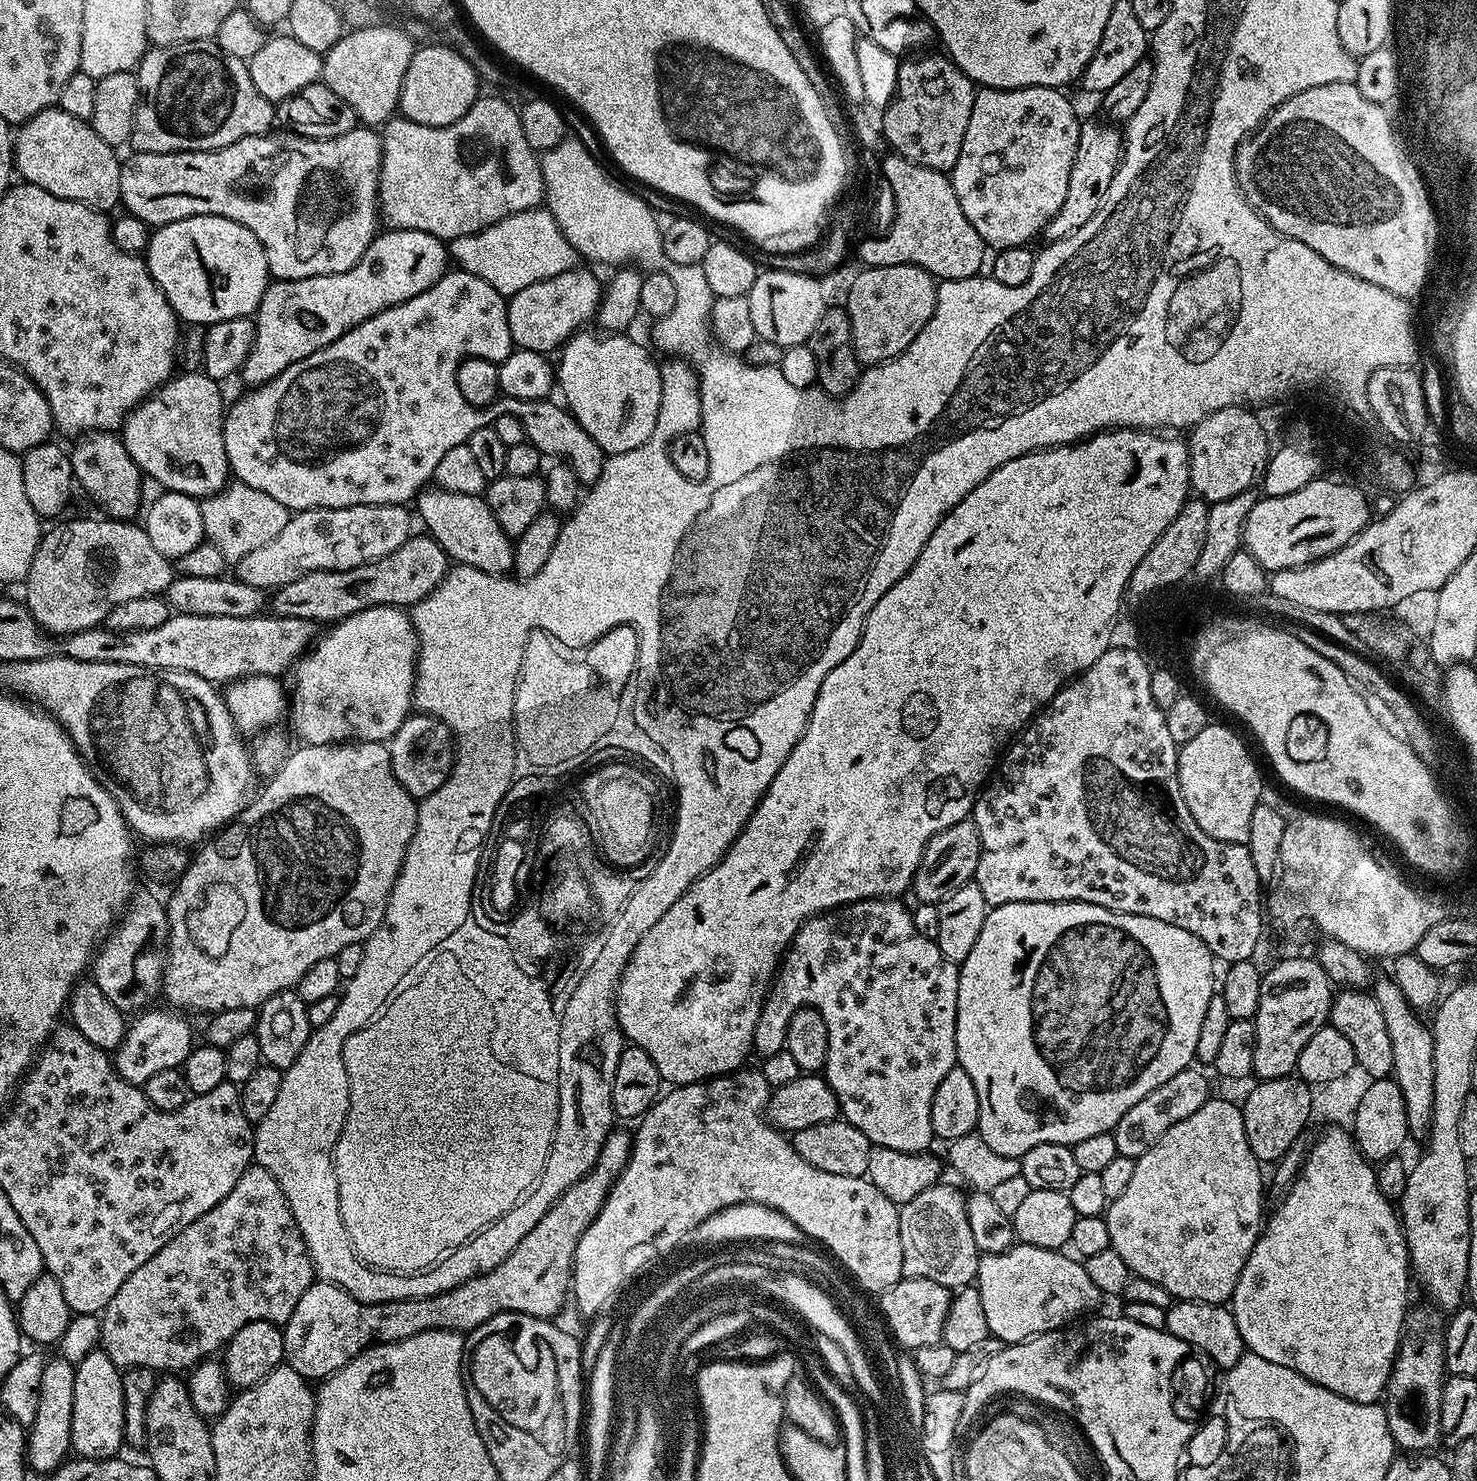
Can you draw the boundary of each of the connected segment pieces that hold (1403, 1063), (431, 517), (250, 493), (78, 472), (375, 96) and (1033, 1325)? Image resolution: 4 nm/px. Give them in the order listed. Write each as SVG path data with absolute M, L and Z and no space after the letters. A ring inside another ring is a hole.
M1392 978L1386 980L1377 979L1371 985L1371 995L1375 996L1378 1007L1382 1009L1382 1018L1386 1018L1386 1030L1390 1033L1390 1044L1394 1049L1394 1066L1392 1067L1391 1079L1402 1090L1402 1098L1406 1098L1406 1118L1408 1119L1408 1131L1413 1137L1427 1137L1428 1128L1434 1118L1434 1038L1431 1027L1419 1020L1417 1009L1413 1008L1406 995Z
M428 486L414 501L418 520L425 524L427 535L434 537L438 546L456 564L469 564L483 572L504 576L513 571L515 550L514 540L504 533L498 518L492 513L483 495L454 494L444 488ZM420 511L420 516L419 512Z
M237 480L229 481L222 491L205 497L200 503L205 539L218 547L225 563L234 566L253 550L266 546L286 526L291 509L276 498Z
M93 432L77 439L73 448L70 448L72 458L72 475L75 483L84 487L84 492L92 496L92 500L101 508L101 513L107 514L113 520L131 521L136 511L139 513L140 508L140 480L142 473L137 464L130 458L126 450L123 439L116 432Z
M381 22L373 28L345 31L335 46L323 53L323 84L350 105L357 121L364 126L383 126L397 115L402 82L406 70L410 70L410 58L417 49L402 29L387 28L386 25Z
M1017 1243L1002 1254L981 1255L974 1284L980 1289L982 1310L986 1310L991 1335L1003 1340L1005 1345L1020 1344L1097 1311L1102 1293L1090 1282L1087 1267L1079 1259L1064 1254L1054 1248Z

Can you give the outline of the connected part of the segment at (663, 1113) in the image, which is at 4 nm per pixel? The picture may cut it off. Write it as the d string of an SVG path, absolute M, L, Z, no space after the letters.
M741 1066L727 1076L714 1076L697 1084L669 1087L651 1110L640 1117L630 1158L608 1191L602 1210L582 1234L572 1259L570 1292L574 1300L576 1296L576 1304L586 1318L603 1313L611 1300L619 1298L623 1288L631 1289L635 1274L649 1261L656 1260L662 1250L681 1247L694 1226L742 1203L765 1204L780 1211L805 1232L809 1241L825 1244L820 1246L839 1261L843 1271L865 1293L882 1293L904 1276L899 1207L864 1176L826 1174L826 1170L810 1166L794 1150L791 1139L768 1119L768 1083L759 1067L748 1067Z

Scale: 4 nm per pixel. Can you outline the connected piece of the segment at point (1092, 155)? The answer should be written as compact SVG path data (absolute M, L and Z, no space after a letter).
M1085 119L1080 125L1080 141L1074 158L1074 166L1070 172L1070 186L1066 190L1066 202L1062 202L1062 210L1054 214L1054 218L1044 227L1042 233L1045 241L1061 240L1074 230L1086 226L1090 218L1094 218L1097 208L1104 203L1104 197L1110 190L1110 182L1114 182L1114 174L1122 159L1122 132L1116 126L1107 123L1099 124L1096 120Z

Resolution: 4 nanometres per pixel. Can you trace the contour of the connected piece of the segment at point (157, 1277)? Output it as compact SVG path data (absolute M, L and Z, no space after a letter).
M250 1166L242 1174L242 1178L238 1178L234 1190L230 1190L230 1194L226 1194L226 1198L222 1198L222 1202L218 1202L218 1206L214 1206L214 1210L206 1210L206 1214L202 1214L202 1218L190 1222L190 1226L186 1226L186 1230L182 1230L174 1238L170 1238L170 1242L166 1242L166 1246L162 1246L162 1250L158 1250L158 1254L154 1254L154 1258L150 1258L150 1262L138 1266L138 1270L134 1270L134 1274L130 1274L130 1278L126 1278L126 1282L122 1282L118 1294L114 1294L114 1298L110 1298L110 1302L104 1307L104 1311L99 1317L102 1348L108 1353L108 1357L116 1363L116 1367L121 1370L148 1367L156 1374L180 1374L180 1371L183 1373L185 1370L191 1370L201 1360L209 1359L213 1354L219 1353L231 1342L234 1334L238 1334L238 1330L242 1330L242 1326L246 1326L250 1322L265 1320L281 1326L287 1324L290 1314L294 1314L294 1306L298 1306L298 1298L302 1298L302 1294L306 1294L306 1290L313 1282L312 1259L308 1257L308 1248L304 1245L302 1234L294 1222L294 1214L286 1202L282 1186L278 1186L278 1182L274 1178L274 1174L270 1174L270 1170L259 1166Z

